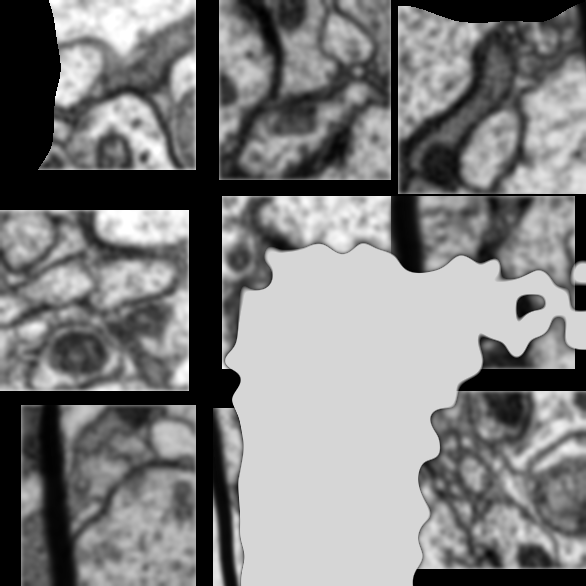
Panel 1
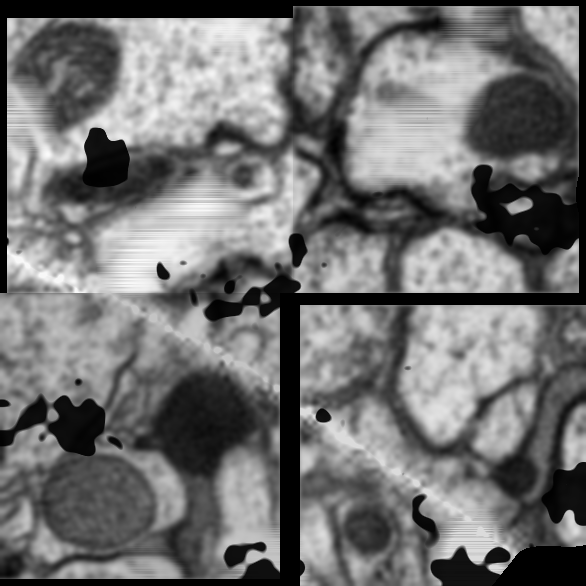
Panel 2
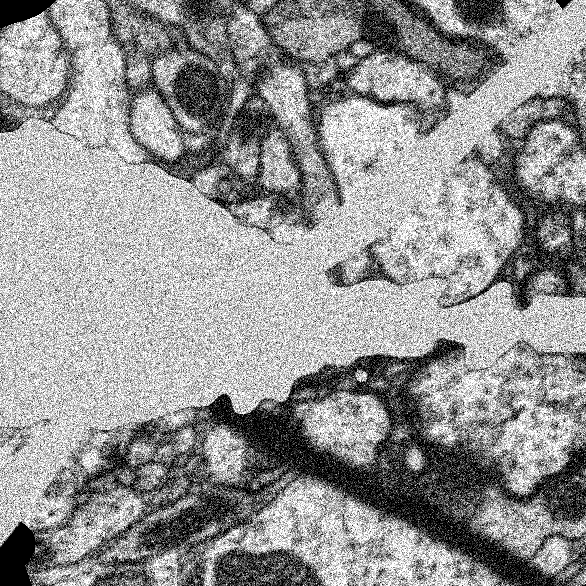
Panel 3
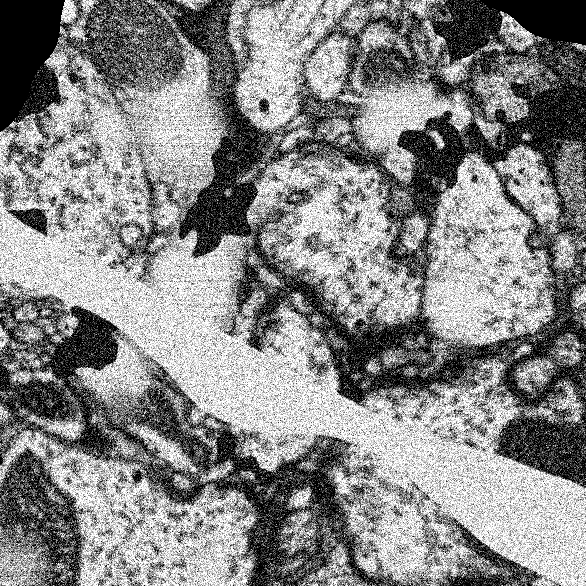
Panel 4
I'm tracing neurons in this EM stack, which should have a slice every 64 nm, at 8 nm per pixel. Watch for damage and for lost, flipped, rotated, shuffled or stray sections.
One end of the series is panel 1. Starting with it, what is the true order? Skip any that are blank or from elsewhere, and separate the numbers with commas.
1, 2, 4, 3

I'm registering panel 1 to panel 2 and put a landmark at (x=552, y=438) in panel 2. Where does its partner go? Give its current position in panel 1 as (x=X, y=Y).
(x=455, y=115)

